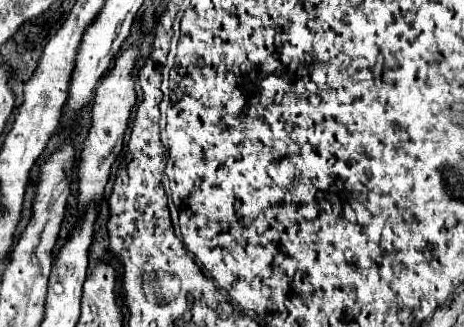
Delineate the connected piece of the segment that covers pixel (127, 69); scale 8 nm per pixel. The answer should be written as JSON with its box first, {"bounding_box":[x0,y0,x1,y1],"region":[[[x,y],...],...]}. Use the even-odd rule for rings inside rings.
{"bounding_box":[79,45,141,205],"region":[[[131,45],[129,49],[121,51],[115,57],[115,65],[109,71],[109,75],[99,83],[95,91],[95,105],[93,105],[93,123],[87,133],[87,139],[83,143],[81,151],[81,163],[79,163],[79,205],[87,205],[89,201],[101,201],[103,189],[109,179],[111,165],[115,163],[117,155],[123,149],[123,137],[125,129],[129,125],[131,111],[137,103],[137,93],[135,93],[135,81],[133,81],[133,71],[137,65],[137,59],[141,55],[139,45]]]}

